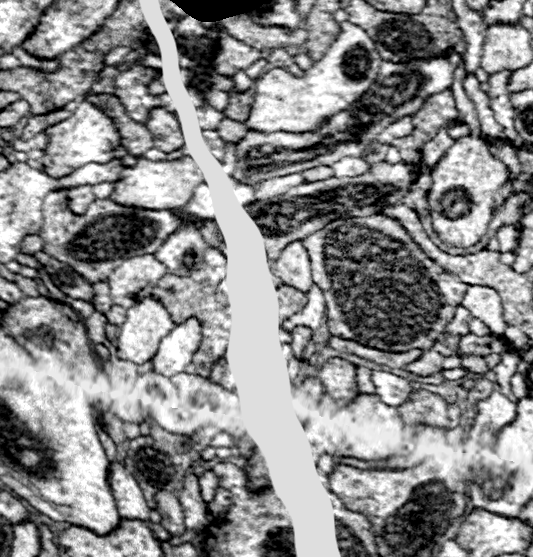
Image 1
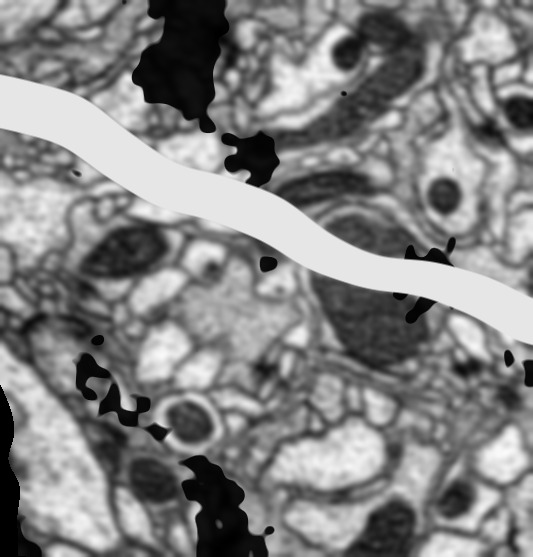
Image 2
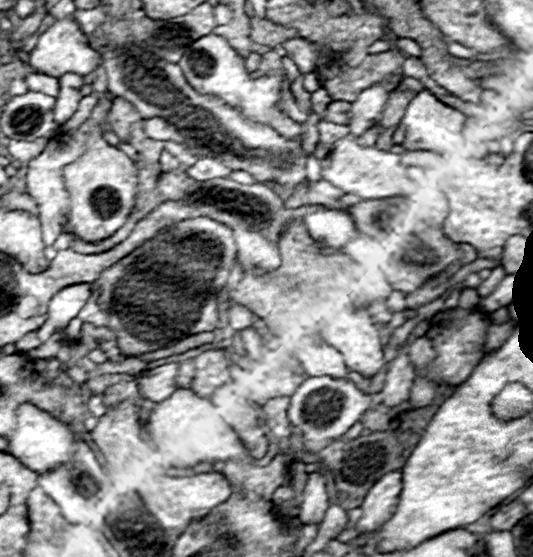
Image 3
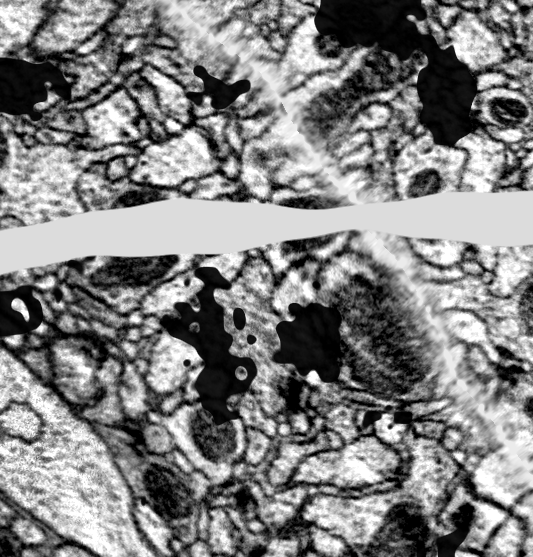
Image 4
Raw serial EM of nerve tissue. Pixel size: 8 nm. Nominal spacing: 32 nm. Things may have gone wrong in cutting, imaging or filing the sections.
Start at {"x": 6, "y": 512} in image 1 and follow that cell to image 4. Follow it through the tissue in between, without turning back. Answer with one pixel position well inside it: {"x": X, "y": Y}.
{"x": 30, "y": 536}

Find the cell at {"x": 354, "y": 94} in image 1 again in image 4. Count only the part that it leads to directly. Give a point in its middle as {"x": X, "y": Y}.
{"x": 319, "y": 43}

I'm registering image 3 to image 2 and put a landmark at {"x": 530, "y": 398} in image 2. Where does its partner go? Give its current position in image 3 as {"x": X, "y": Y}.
{"x": 5, "y": 373}

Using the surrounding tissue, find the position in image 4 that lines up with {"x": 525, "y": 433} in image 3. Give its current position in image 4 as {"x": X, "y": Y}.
{"x": 7, "y": 451}

